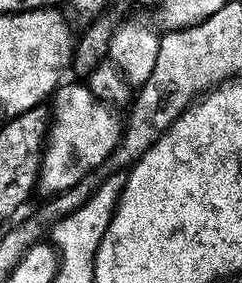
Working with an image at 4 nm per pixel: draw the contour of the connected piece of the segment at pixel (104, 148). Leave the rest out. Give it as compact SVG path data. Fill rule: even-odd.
M72 81L58 85L51 98L49 136L45 140L45 152L41 156L39 179L40 193L42 191L45 196L61 194L89 176L92 170L104 167L121 139L122 115L117 115L120 113L98 100L89 91L88 85Z

